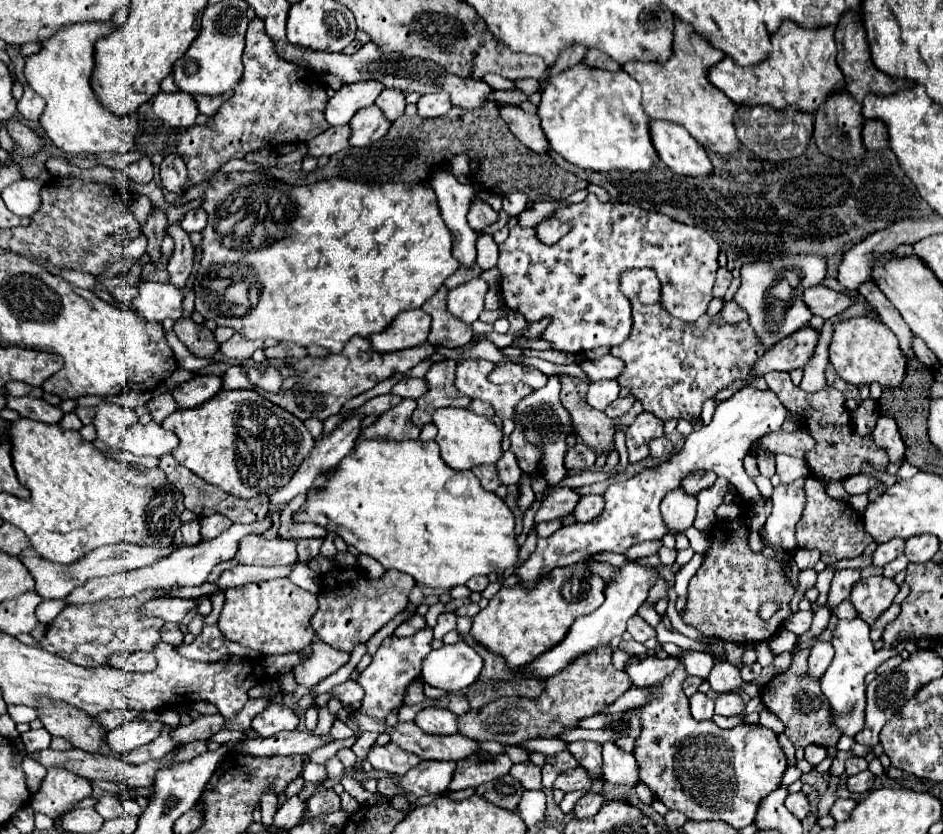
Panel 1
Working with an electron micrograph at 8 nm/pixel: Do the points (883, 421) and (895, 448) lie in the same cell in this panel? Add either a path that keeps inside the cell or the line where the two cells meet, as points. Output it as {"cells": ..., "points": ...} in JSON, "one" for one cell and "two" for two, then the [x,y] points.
{"cells":"one","points":[[889,433]]}

